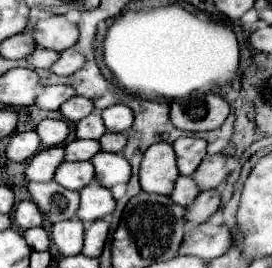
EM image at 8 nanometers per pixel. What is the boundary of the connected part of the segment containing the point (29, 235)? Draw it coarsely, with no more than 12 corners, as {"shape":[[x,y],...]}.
{"shape":[[42,227],[26,229],[22,237],[34,251],[48,251],[50,237]]}

